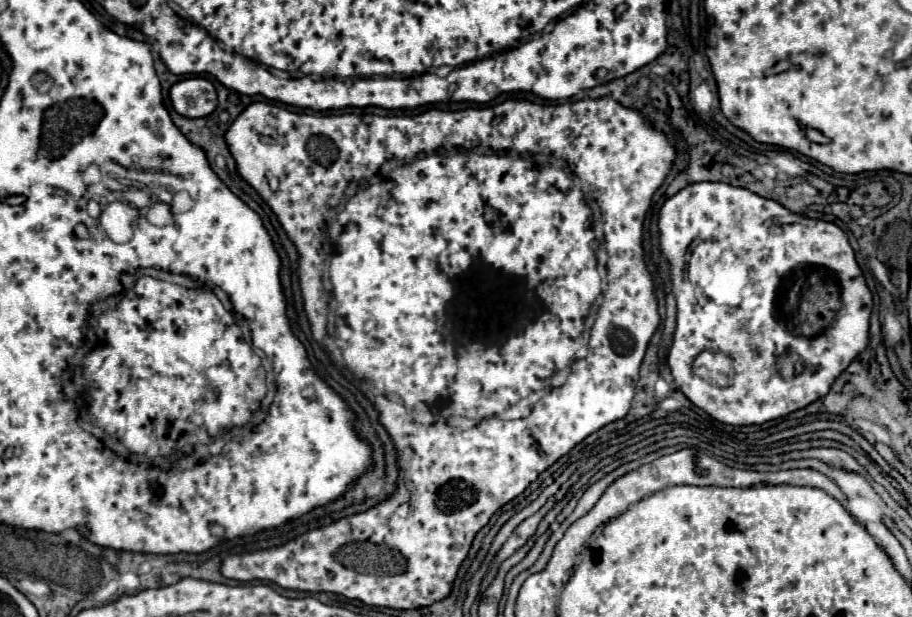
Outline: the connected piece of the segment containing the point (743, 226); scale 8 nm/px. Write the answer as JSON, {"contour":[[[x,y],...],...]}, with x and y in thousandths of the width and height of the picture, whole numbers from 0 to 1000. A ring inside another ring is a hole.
{"contour":[[[766,295],[736,318],[723,347],[725,408],[749,405],[740,415],[731,415],[742,483],[742,535],[731,590],[740,626],[764,661],[804,690],[837,687],[898,648],[953,554],[957,483],[942,428],[935,428],[938,408],[931,402],[929,379],[905,357],[896,357],[894,366],[880,366],[876,360],[859,363],[856,379],[848,379],[845,366],[852,350],[845,350],[841,337],[861,344],[850,324],[834,321],[817,305],[793,295]],[[880,425],[918,441],[924,470],[924,502],[918,519],[902,541],[887,551],[870,548],[850,515],[854,454]],[[773,467],[782,467],[782,483],[773,476]],[[865,561],[878,577],[880,609],[878,603],[870,603],[870,609],[861,616],[856,613],[852,577],[861,577],[861,564]],[[771,567],[786,567],[802,577],[806,596],[802,626],[782,626],[760,606],[758,590]]]}

